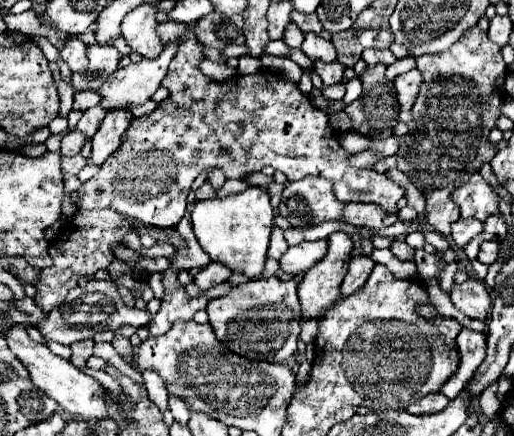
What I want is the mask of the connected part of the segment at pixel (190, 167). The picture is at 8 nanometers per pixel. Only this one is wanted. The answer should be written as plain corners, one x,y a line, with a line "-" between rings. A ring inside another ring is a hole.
165,21
157,25
157,35
163,45
179,43
173,61
169,63
169,73
161,85
169,91
169,97
157,105
157,109
145,117
131,121
129,129
121,139
121,147
101,165
99,173
79,187
79,209
113,209
127,219
137,219
153,227
175,227
187,205
187,195
191,193
191,183
209,169
221,169
227,179
247,179
253,173
259,173
263,167
273,167
287,175
289,181
297,181
305,175
317,175
333,181
333,193
339,201
365,201
377,203
385,213
397,213
397,201
405,191
395,185
387,175
379,175
373,169
355,169
347,163
349,153
341,147
339,135
329,124
327,113
311,105
309,97
299,91
299,87
287,77
273,73
253,73
241,75
237,79
213,81
205,77
199,69
203,61
203,51
195,33
187,23

